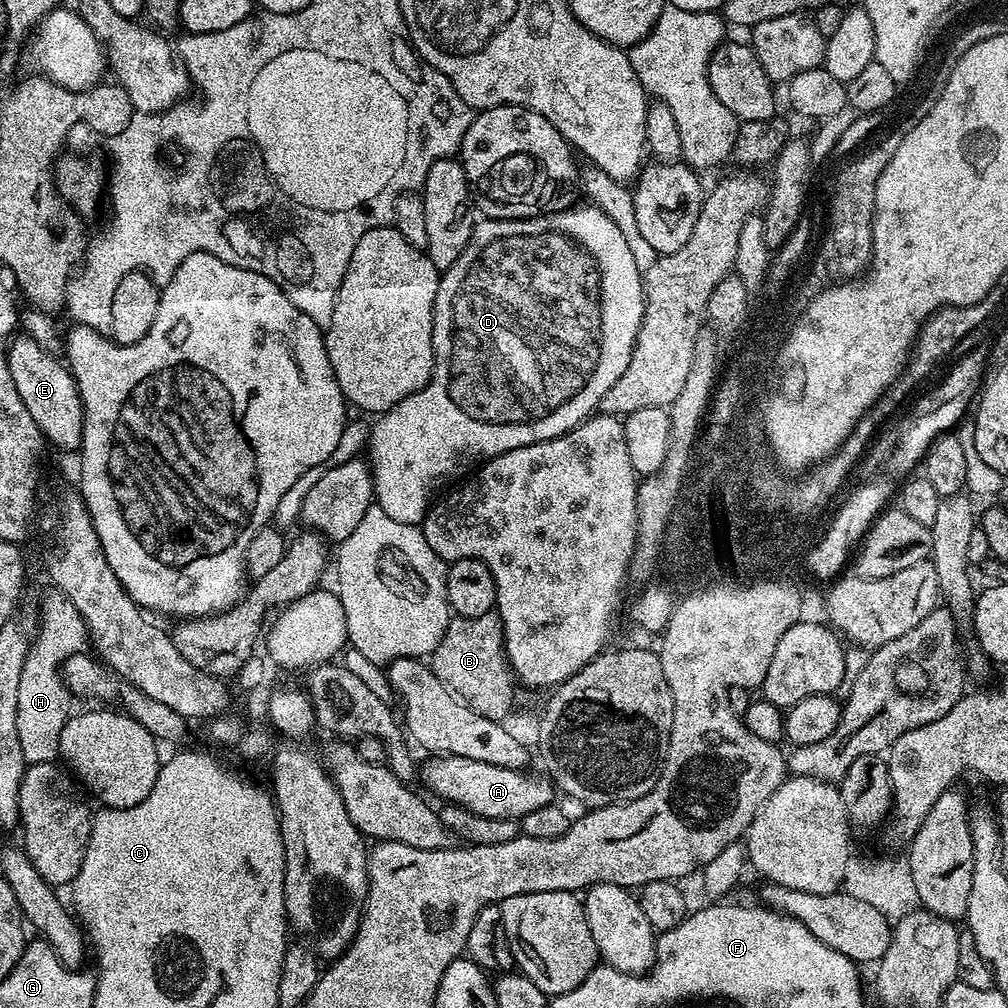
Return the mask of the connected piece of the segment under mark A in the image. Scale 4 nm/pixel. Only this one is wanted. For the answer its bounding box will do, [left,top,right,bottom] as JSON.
[422,755,554,821]

